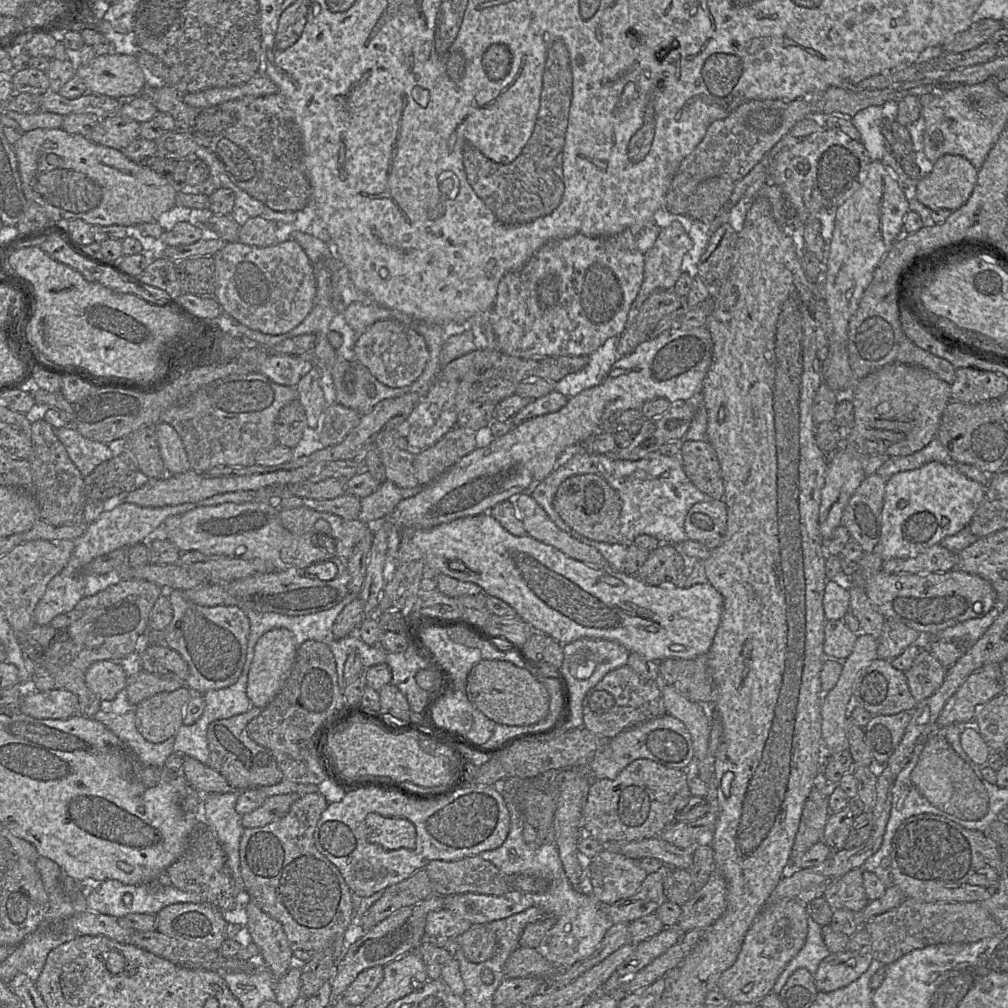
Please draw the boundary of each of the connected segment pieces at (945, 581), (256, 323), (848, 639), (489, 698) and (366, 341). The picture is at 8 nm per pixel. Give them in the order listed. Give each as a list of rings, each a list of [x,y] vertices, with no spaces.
[[[960,569],[925,574],[890,574],[881,570],[867,582],[866,593],[885,618],[902,622],[924,637],[936,636],[966,620],[981,618],[997,606],[992,585]]]
[[[295,240],[269,247],[227,242],[214,256],[215,298],[225,314],[242,325],[264,334],[285,334],[310,313],[315,293],[314,269],[305,251]]]
[[[842,620],[827,621],[825,626],[825,658],[845,660],[852,653],[858,636]]]
[[[482,659],[470,671],[466,682],[468,699],[490,720],[508,726],[528,726],[549,713],[550,694],[533,674],[508,661]]]
[[[390,319],[369,326],[356,339],[353,354],[379,382],[392,388],[411,385],[422,374],[429,360],[429,350],[423,336],[404,323]]]

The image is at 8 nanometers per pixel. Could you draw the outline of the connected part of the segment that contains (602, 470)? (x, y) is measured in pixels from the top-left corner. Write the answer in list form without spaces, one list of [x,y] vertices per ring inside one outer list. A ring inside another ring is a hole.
[[[578,448],[567,455],[553,472],[535,487],[531,495],[561,530],[597,549],[608,562],[609,568],[615,572],[624,572],[627,545],[634,544],[634,539],[639,535],[653,536],[660,543],[681,544],[689,540],[684,529],[687,513],[693,505],[712,499],[687,477],[679,455],[668,457],[656,451],[642,459],[631,461],[611,459],[605,454],[588,453]],[[581,474],[596,474],[604,478],[618,493],[622,501],[620,523],[624,544],[607,544],[588,539],[570,528],[554,509],[553,499],[559,486],[567,478]]]

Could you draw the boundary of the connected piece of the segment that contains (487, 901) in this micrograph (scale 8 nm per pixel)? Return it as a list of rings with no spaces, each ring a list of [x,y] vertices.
[[[510,889],[500,896],[462,893],[444,897],[444,908],[468,920],[472,925],[508,918],[533,906],[532,893],[516,889]]]

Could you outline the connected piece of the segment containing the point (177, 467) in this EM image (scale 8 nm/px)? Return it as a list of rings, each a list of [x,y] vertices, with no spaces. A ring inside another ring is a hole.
[[[158,422],[155,429],[167,474],[179,474],[191,469],[183,442],[174,427],[166,422]]]

